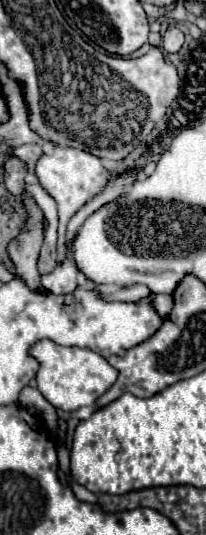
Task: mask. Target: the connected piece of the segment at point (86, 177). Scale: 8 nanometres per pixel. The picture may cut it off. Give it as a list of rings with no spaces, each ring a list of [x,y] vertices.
[[[55,147],[53,155],[43,155],[37,161],[37,169],[35,175],[39,179],[39,183],[43,185],[43,189],[57,201],[59,207],[59,237],[57,237],[57,265],[61,265],[63,261],[69,259],[69,251],[67,251],[67,241],[65,241],[65,231],[67,231],[67,223],[69,219],[95,195],[99,195],[107,183],[111,173],[105,169],[103,161],[87,151],[79,151],[73,147]]]

